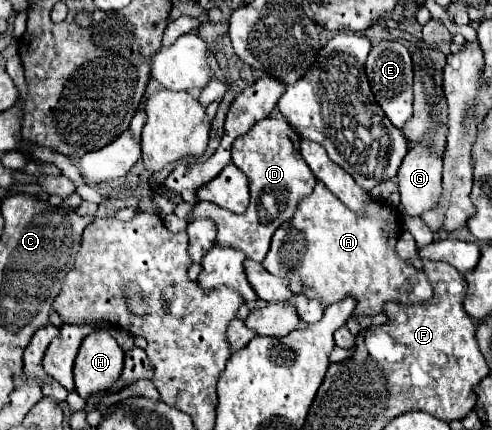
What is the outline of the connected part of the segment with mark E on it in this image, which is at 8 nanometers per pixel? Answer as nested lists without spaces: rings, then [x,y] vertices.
[[[379,41],[371,47],[371,53],[365,61],[365,73],[371,81],[373,95],[389,121],[401,129],[403,123],[407,123],[413,115],[411,103],[413,103],[413,67],[411,67],[411,55],[407,47],[399,41]]]

